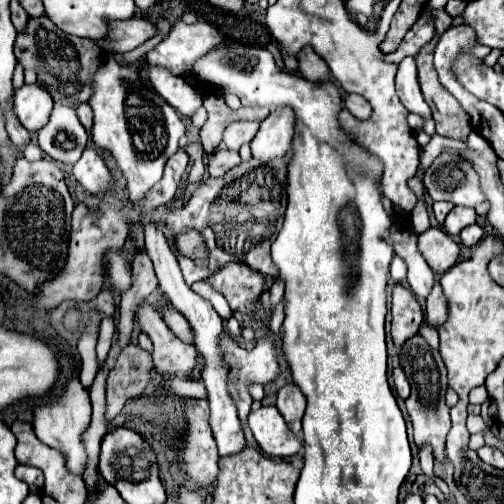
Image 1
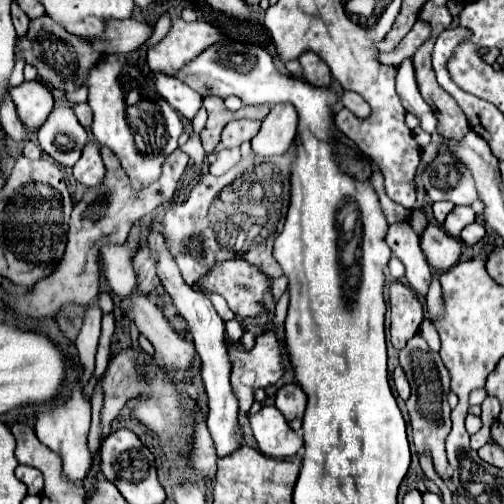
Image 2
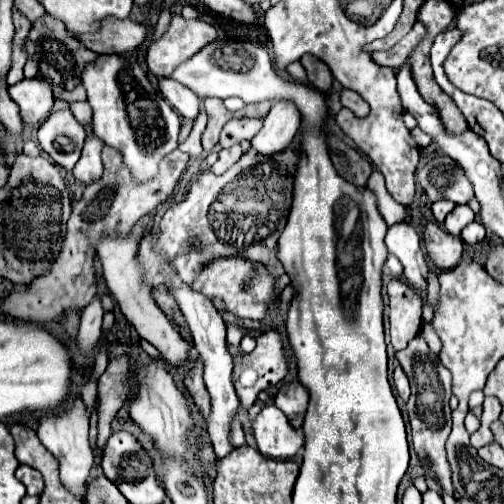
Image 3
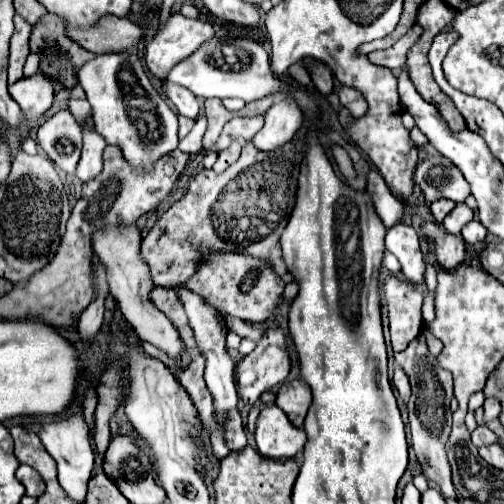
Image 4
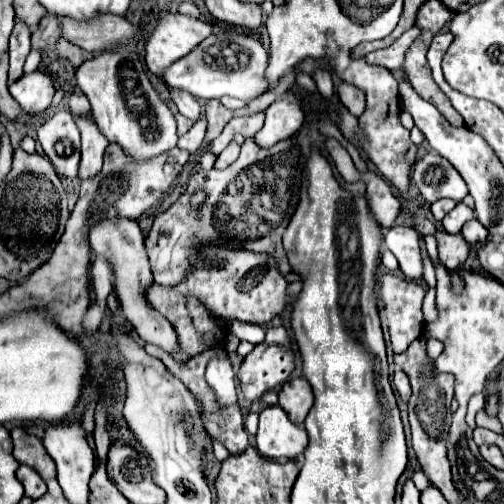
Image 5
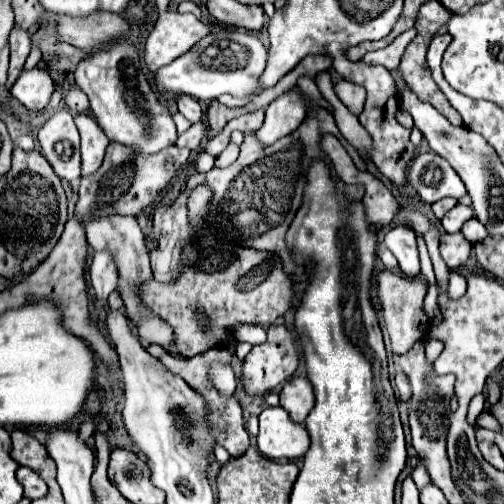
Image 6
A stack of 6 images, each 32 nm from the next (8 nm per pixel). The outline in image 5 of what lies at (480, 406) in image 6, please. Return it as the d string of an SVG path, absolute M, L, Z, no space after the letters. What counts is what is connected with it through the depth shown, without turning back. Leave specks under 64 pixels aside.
M480 392L480 394L476 394L476 396L472 396L472 400L470 400L470 404L468 404L468 410L466 414L466 423L471 429L476 428L476 412L478 410L482 410L484 408L484 402L486 402L486 396Z

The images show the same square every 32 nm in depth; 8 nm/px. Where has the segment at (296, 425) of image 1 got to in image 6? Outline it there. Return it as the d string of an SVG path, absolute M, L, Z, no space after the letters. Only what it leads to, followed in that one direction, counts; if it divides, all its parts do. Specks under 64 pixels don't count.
M292 378L280 392L280 406L290 414L296 424L304 424L306 416L314 408L314 390L306 378Z

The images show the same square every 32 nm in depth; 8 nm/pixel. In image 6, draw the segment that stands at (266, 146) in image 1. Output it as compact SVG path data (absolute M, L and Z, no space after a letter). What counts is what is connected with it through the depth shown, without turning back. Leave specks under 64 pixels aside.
M292 88L266 108L264 126L256 132L256 138L260 138L260 144L264 146L274 144L276 140L292 134L302 124L304 116L306 116L304 98L298 88Z

